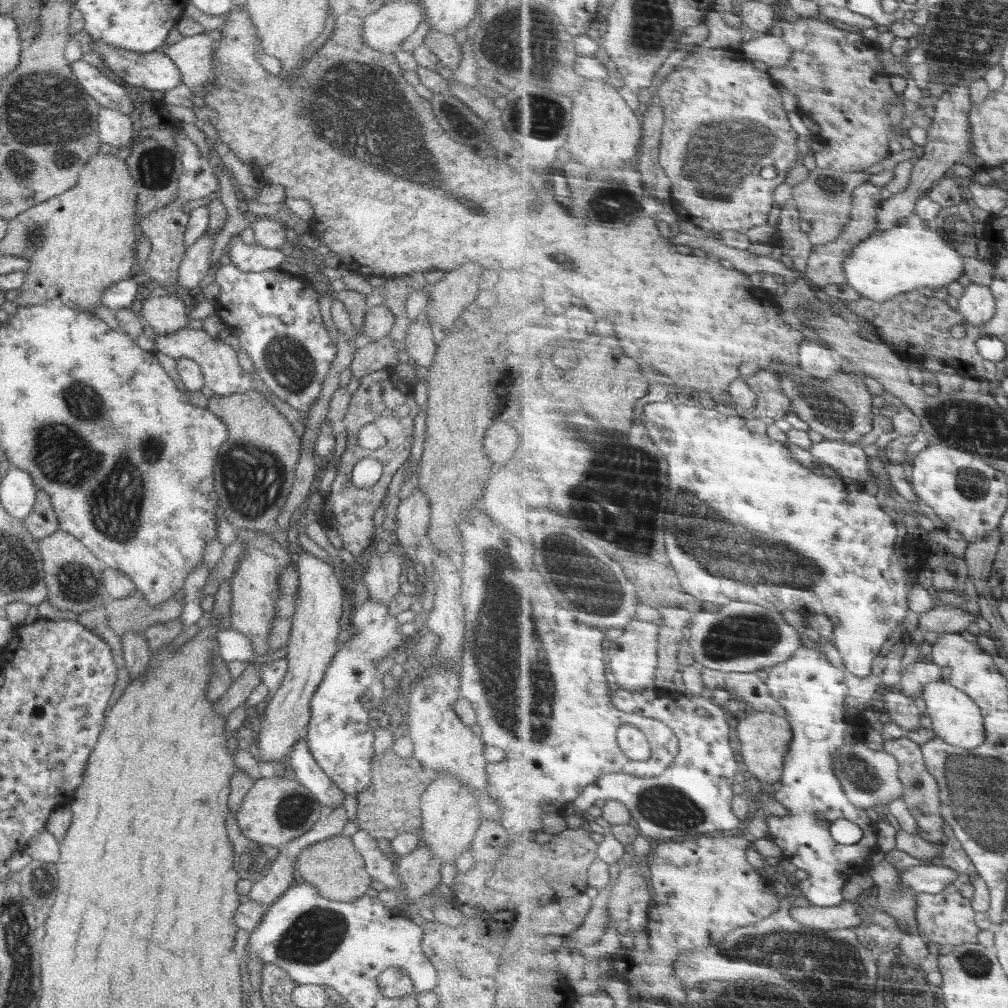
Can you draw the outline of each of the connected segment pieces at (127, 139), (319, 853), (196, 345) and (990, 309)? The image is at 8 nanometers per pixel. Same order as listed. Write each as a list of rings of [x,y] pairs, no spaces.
[[[100,105],[99,108],[97,122],[101,142],[119,150],[130,147],[133,138],[133,123],[129,116]]]
[[[334,835],[326,840],[305,846],[295,862],[295,870],[304,882],[314,886],[324,898],[340,902],[356,902],[370,888],[373,880],[366,872],[365,860],[356,850],[350,837]]]
[[[192,326],[181,328],[175,333],[155,336],[155,352],[163,352],[174,359],[191,358],[198,363],[203,374],[205,386],[212,389],[216,396],[232,396],[245,393],[253,388],[251,373],[238,365],[238,357],[232,346],[220,341],[219,338],[211,338],[203,329],[194,329]]]
[[[972,282],[959,299],[959,310],[974,326],[988,324],[997,313],[997,296],[990,288]]]

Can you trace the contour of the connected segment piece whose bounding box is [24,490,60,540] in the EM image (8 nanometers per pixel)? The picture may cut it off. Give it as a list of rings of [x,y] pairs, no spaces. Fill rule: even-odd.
[[[44,490],[37,491],[32,514],[28,516],[28,520],[24,520],[24,524],[30,534],[38,540],[60,530],[50,497]]]

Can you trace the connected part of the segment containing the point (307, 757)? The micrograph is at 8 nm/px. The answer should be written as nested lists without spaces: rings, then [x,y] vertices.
[[[307,740],[296,742],[288,757],[295,772],[291,777],[303,784],[322,806],[331,809],[342,806],[346,793],[318,766],[308,750]]]

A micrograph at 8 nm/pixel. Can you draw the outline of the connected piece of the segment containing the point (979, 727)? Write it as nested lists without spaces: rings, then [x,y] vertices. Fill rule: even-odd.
[[[950,681],[928,685],[922,698],[926,701],[927,712],[933,722],[933,729],[939,738],[949,744],[968,748],[978,748],[986,743],[985,713],[982,707],[965,690],[960,690]]]

